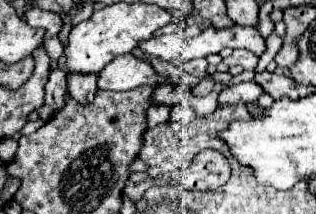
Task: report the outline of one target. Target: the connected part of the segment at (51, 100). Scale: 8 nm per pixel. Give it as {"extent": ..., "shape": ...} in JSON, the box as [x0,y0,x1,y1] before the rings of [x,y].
{"extent":[37,68,66,122],"shape":[[[60,68],[50,70],[48,76],[48,84],[44,86],[45,101],[44,104],[37,110],[39,117],[46,122],[50,120],[56,112],[60,112],[64,108],[66,102],[66,72]]]}

